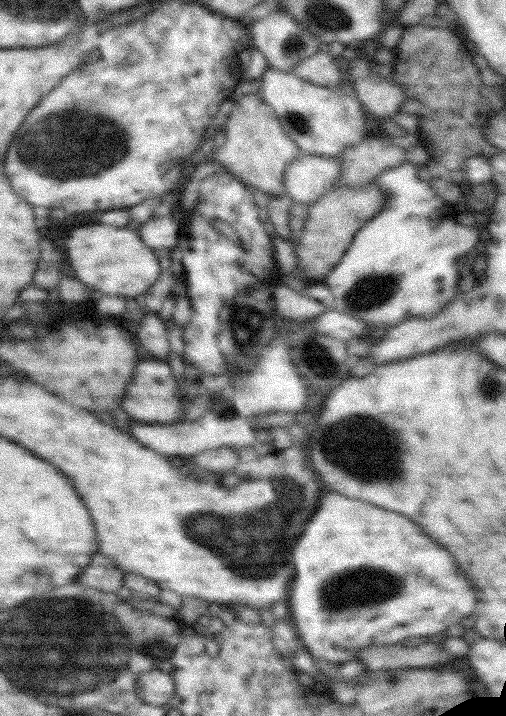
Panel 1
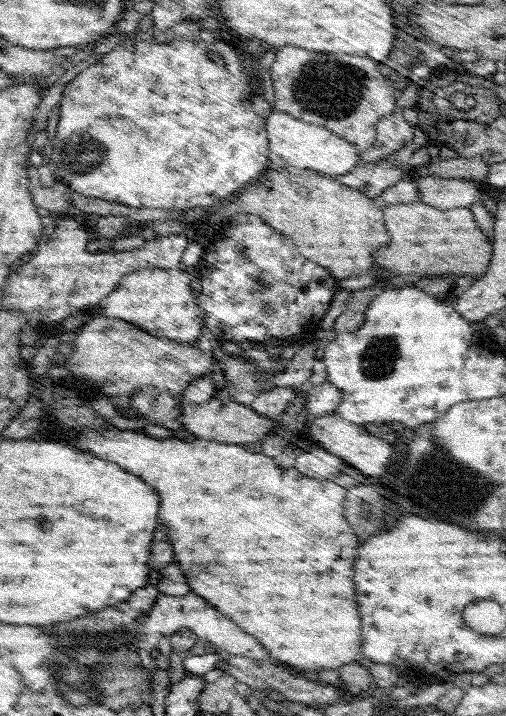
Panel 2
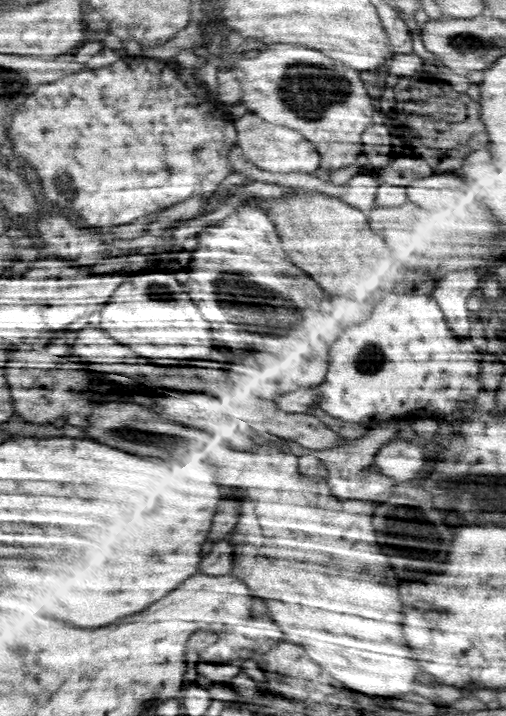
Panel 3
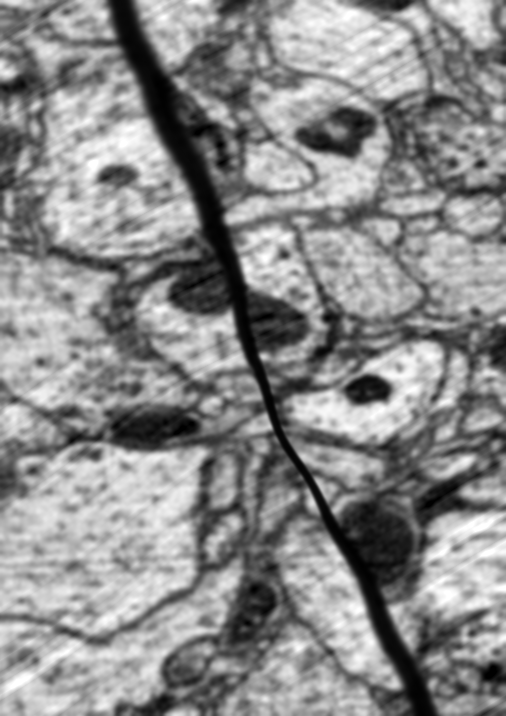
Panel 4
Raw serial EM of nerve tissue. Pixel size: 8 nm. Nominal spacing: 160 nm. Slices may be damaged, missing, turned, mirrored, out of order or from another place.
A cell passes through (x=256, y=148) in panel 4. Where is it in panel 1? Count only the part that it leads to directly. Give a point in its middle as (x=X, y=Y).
(x=317, y=119)

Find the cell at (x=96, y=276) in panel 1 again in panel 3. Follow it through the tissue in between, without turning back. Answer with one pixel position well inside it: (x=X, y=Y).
(x=151, y=314)

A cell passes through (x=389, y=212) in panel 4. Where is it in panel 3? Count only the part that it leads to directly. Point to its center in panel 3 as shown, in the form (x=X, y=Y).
(x=403, y=169)

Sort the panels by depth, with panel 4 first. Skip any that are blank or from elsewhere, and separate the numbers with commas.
4, 3, 2, 1

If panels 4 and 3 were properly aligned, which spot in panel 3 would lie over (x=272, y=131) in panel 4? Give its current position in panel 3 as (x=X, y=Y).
(x=264, y=113)

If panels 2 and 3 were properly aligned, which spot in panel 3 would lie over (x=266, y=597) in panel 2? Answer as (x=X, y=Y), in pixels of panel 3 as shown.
(x=288, y=591)

